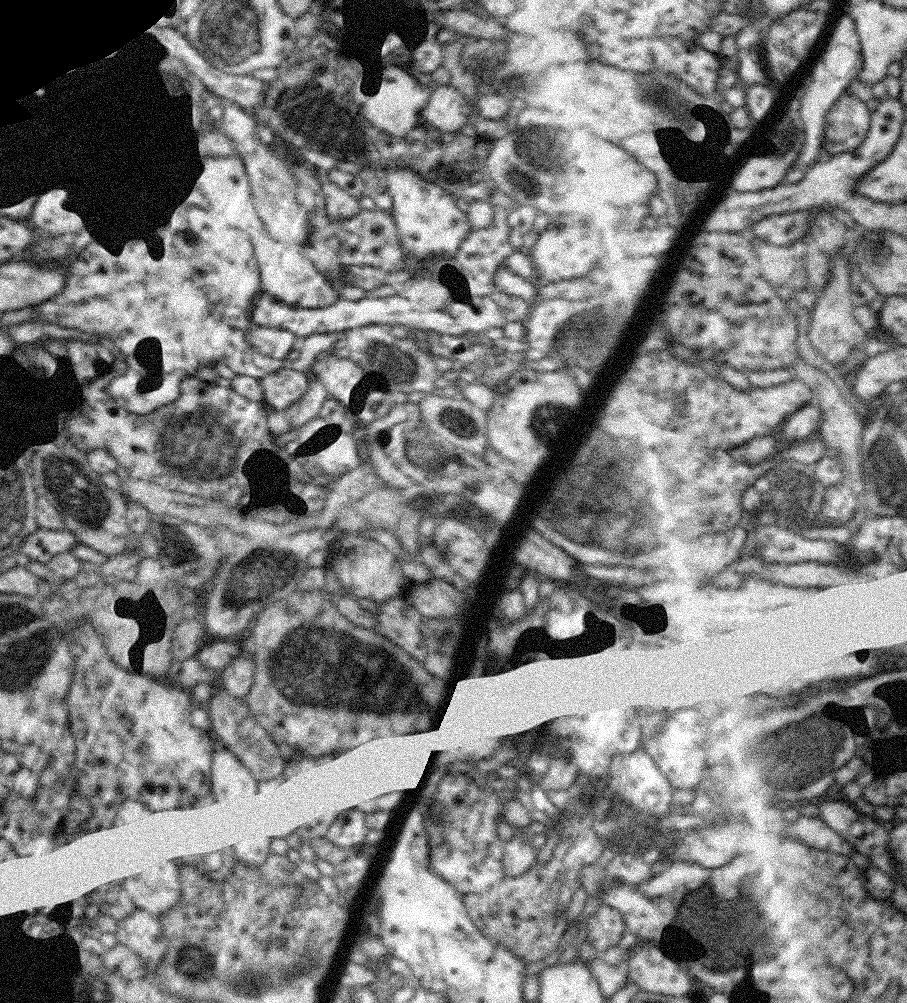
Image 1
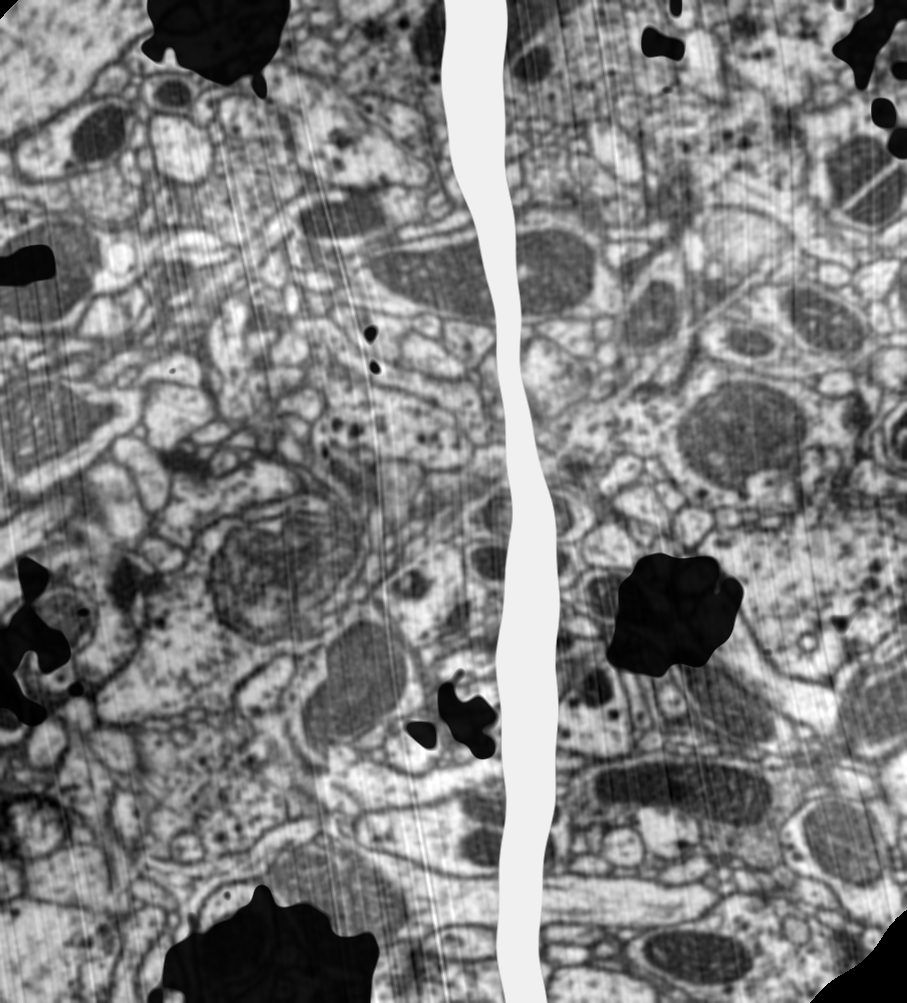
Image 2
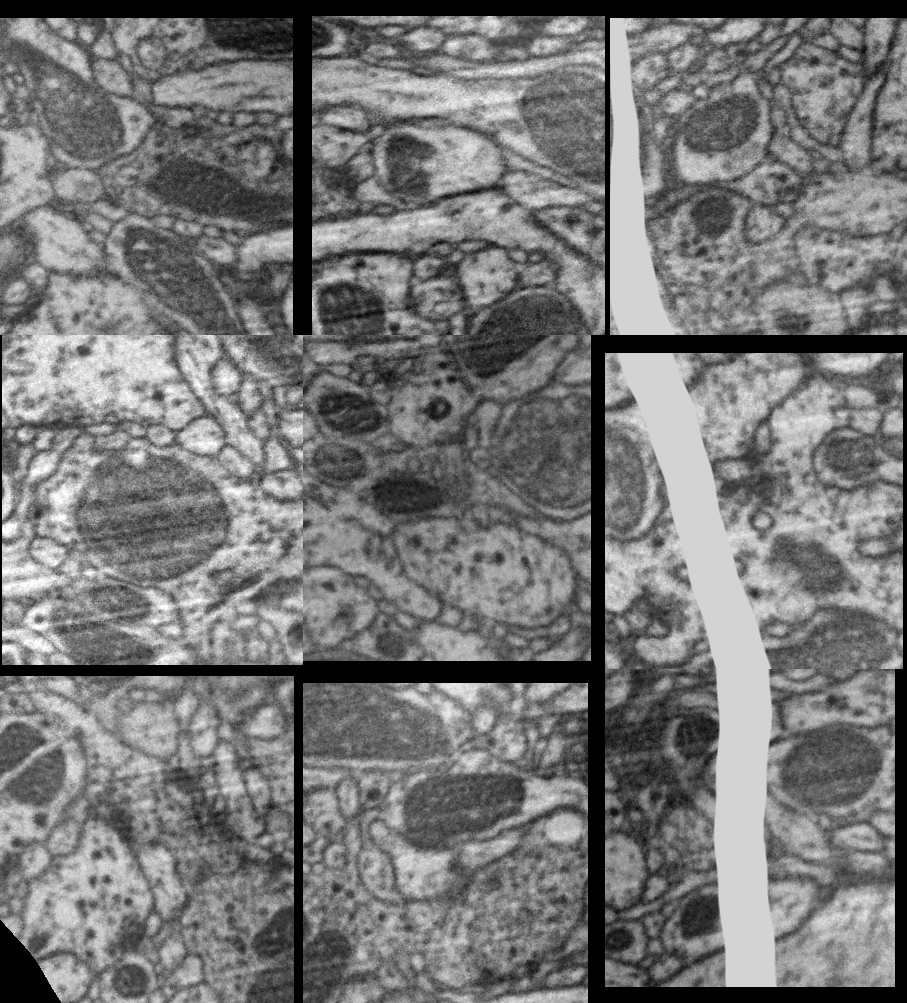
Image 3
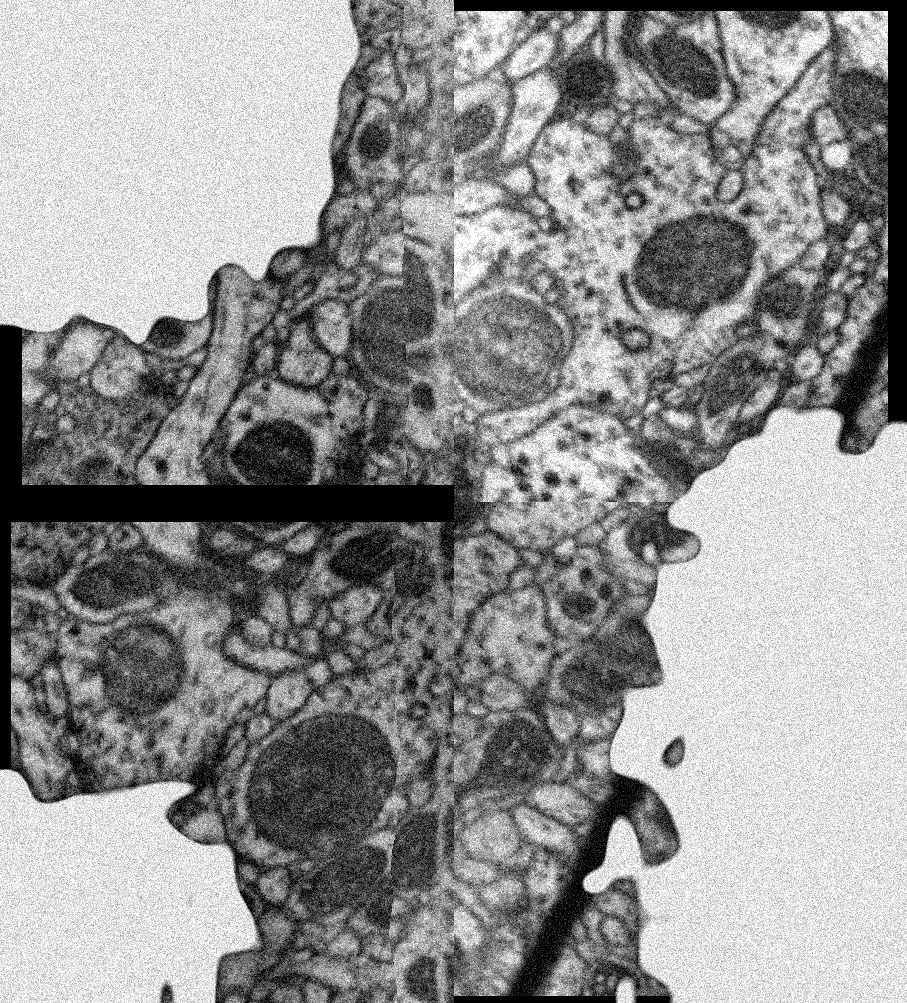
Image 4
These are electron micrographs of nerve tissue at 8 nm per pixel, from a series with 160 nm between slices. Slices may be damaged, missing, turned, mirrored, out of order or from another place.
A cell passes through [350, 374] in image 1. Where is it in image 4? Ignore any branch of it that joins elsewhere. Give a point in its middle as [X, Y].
[352, 608]

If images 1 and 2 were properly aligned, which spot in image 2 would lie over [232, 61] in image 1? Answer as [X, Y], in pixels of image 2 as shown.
[826, 804]

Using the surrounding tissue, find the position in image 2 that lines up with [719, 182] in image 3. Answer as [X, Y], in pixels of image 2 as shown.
[236, 876]

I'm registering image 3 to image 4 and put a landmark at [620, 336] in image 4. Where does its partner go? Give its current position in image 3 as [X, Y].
[662, 561]

